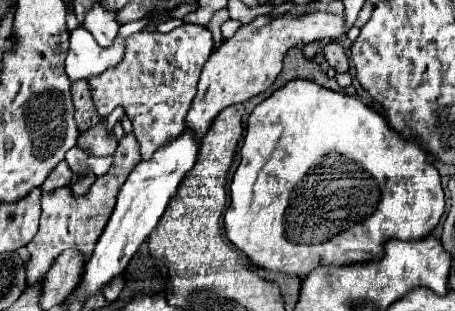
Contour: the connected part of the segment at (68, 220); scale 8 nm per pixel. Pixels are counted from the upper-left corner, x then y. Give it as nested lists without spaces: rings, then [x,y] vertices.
[[[125,134],[115,150],[115,162],[109,170],[109,174],[99,176],[95,184],[91,186],[89,194],[83,198],[73,196],[73,192],[63,186],[53,192],[45,192],[41,196],[41,222],[39,222],[39,232],[35,238],[27,244],[27,250],[31,254],[31,262],[27,264],[27,282],[35,284],[41,274],[49,270],[53,260],[67,248],[81,250],[83,254],[91,254],[95,248],[95,242],[99,234],[103,232],[103,226],[107,224],[107,218],[111,216],[111,210],[115,208],[115,194],[119,194],[119,186],[127,180],[127,174],[135,168],[135,162],[141,162],[139,154],[139,144],[133,134]]]

